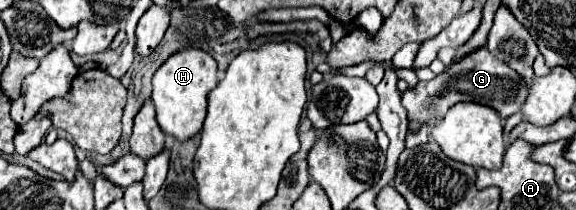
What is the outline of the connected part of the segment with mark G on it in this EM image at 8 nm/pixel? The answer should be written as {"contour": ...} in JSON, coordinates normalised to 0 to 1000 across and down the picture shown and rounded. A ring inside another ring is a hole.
{"contour":[[[830,224],[816,243],[813,262],[799,271],[785,310],[778,310],[764,357],[757,357],[747,386],[726,386],[722,414],[705,424],[698,443],[698,500],[708,529],[708,614],[722,633],[733,595],[743,595],[747,567],[767,567],[774,529],[795,490],[795,481],[826,481],[837,500],[851,500],[868,538],[872,567],[878,567],[875,633],[882,643],[892,595],[906,576],[906,490],[913,481],[917,414],[906,395],[906,367],[892,348],[885,319],[875,310],[875,290],[865,290],[844,224]],[[896,538],[896,548],[892,548]],[[889,548],[889,557],[885,557]]]}

